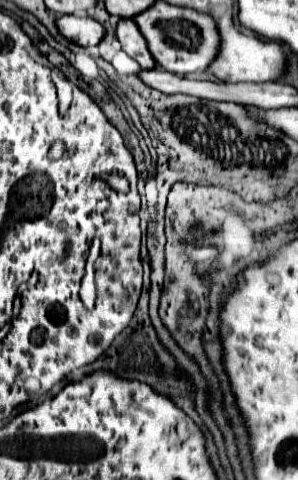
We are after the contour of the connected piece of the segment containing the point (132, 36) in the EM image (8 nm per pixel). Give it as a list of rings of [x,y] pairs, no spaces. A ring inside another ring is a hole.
[[[123,18],[119,22],[119,26],[117,26],[117,38],[123,44],[123,50],[131,58],[135,58],[143,70],[157,68],[157,64],[153,62],[153,56],[149,54],[149,48],[147,48],[147,42],[145,42],[141,30],[137,30],[137,24],[131,18]]]

